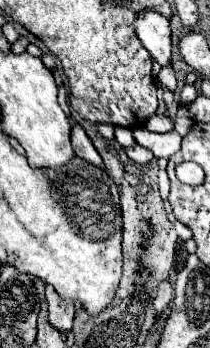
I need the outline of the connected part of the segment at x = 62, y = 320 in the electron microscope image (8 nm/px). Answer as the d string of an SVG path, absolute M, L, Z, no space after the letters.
M53 286L45 288L45 296L47 296L47 304L49 304L49 322L57 330L61 330L61 332L71 330L71 326L73 326L73 314L75 314L73 304L71 302L63 302L57 296L57 292L55 292Z

